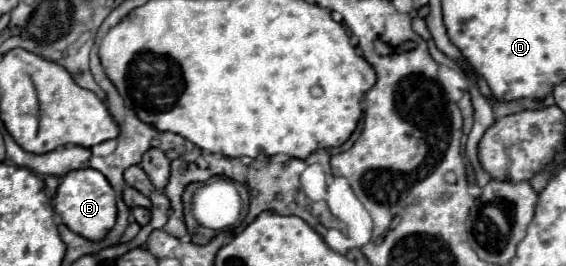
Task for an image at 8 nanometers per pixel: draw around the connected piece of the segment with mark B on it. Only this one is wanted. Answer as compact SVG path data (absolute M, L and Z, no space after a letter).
M84 167L84 169L76 169L76 171L70 171L68 175L64 175L60 179L56 197L52 201L54 201L56 213L62 217L62 223L70 231L78 233L84 239L92 239L94 243L104 239L104 235L108 235L108 231L116 223L118 209L116 209L114 189L110 187L108 179L96 169Z

